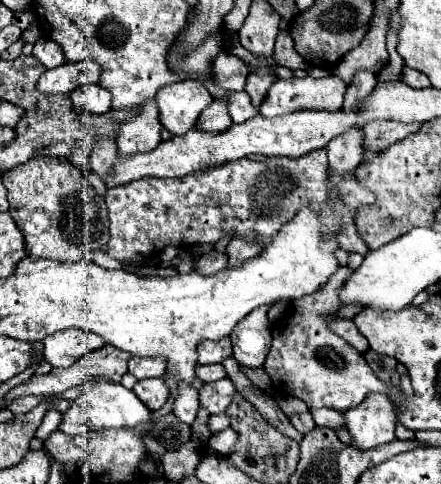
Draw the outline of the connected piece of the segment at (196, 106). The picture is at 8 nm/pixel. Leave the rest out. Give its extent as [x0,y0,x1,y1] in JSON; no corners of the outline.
[156,80,212,136]

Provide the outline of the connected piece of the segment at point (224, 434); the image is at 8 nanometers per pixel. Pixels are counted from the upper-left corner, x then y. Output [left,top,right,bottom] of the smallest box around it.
[208,428,236,456]

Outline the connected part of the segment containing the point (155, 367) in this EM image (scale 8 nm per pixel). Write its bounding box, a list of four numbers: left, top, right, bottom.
[128,358,164,380]

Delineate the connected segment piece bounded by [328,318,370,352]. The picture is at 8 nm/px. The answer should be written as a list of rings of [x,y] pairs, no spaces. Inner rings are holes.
[[[334,318],[332,322],[328,322],[330,330],[334,334],[338,334],[340,338],[344,338],[348,344],[352,344],[356,350],[360,352],[366,352],[370,346],[368,346],[368,340],[358,332],[356,324],[352,320],[342,320],[342,318]]]

